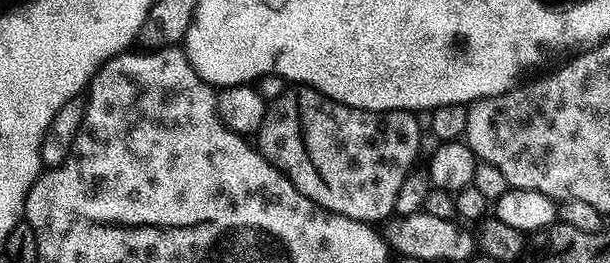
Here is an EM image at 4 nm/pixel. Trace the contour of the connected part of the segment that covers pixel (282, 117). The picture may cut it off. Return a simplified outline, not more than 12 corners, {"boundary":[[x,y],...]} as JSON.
{"boundary":[[311,86],[267,105],[256,149],[316,205],[391,217],[417,167],[408,110]]}

